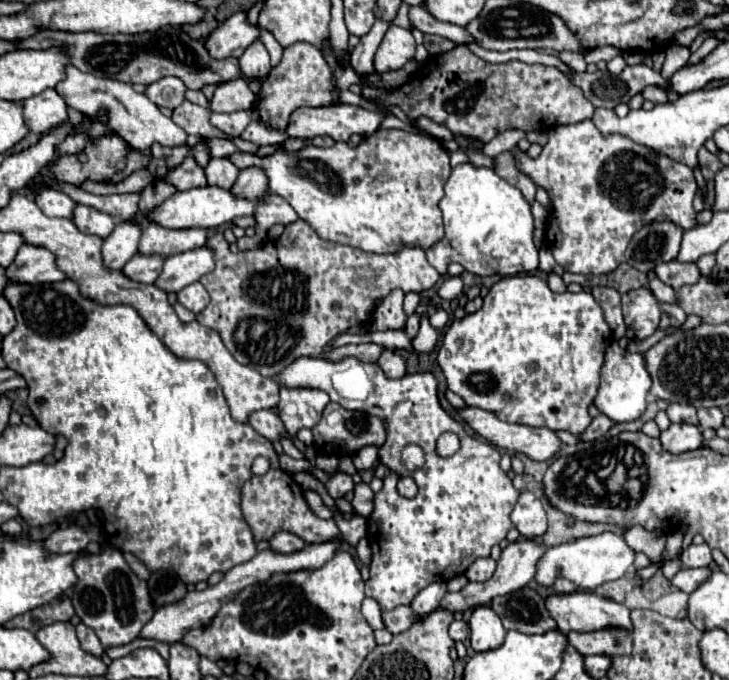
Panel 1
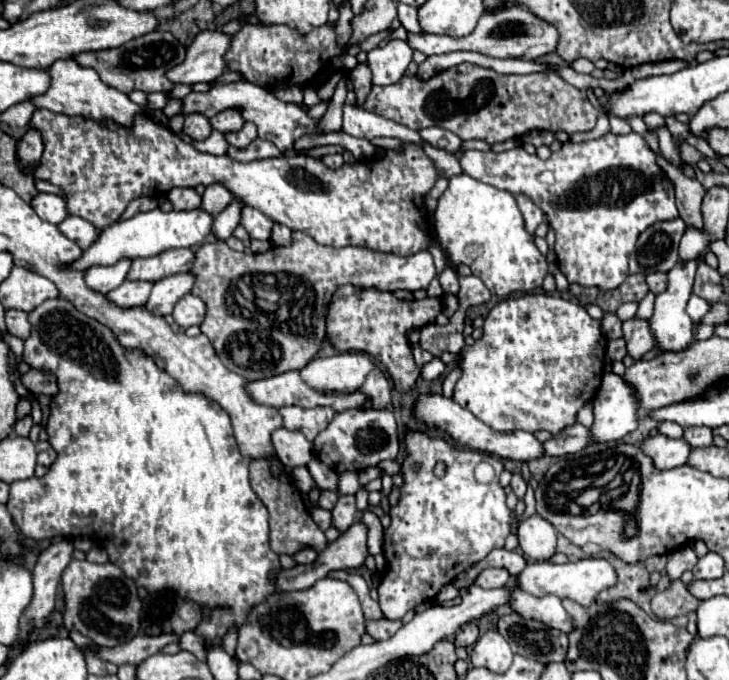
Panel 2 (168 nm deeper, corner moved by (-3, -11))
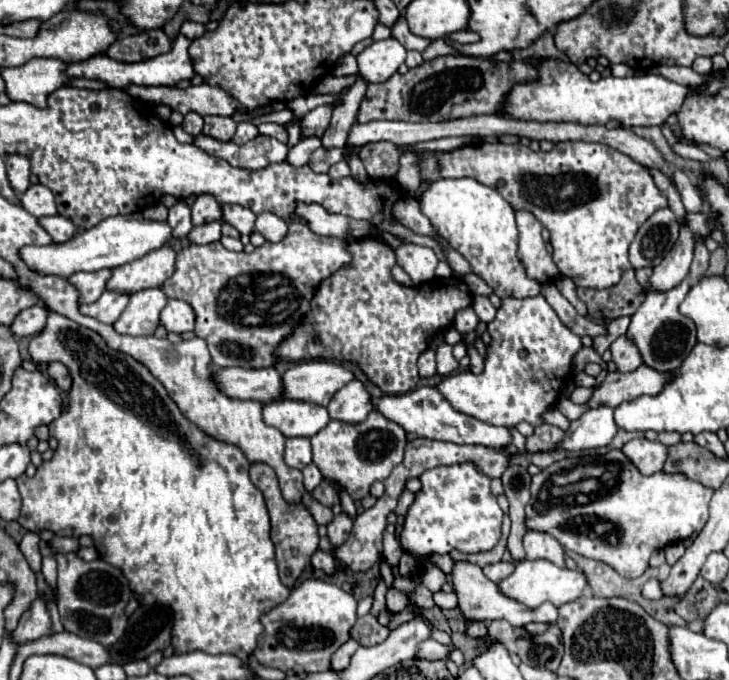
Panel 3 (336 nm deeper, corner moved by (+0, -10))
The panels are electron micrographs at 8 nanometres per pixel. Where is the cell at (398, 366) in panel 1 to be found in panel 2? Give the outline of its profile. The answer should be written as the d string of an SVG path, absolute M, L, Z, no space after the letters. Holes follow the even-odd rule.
M375 367L369 373L369 377L365 379L365 383L361 387L363 387L363 391L367 391L367 395L371 395L371 403L367 403L367 407L375 407L375 409L389 407L389 403L391 403L391 383L379 367Z

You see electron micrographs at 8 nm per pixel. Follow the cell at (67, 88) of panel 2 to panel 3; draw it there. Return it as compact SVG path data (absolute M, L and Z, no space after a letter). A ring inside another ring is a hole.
M32 58L24 66L2 68L6 84L6 96L12 102L28 102L36 108L44 108L48 94L64 86L70 78L64 74L66 62L56 58Z

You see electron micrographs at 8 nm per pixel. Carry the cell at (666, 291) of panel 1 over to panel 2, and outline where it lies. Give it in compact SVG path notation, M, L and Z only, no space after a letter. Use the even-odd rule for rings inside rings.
M691 295L689 303L687 303L687 313L691 315L691 319L701 319L707 311L709 311L709 301L697 297L697 295Z

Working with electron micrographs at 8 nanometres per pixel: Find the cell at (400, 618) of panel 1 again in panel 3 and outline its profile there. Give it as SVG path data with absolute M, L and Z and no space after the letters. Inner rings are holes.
M366 614L356 620L356 624L350 628L350 638L354 638L360 646L376 646L388 638L390 630L388 626L382 626L372 614Z

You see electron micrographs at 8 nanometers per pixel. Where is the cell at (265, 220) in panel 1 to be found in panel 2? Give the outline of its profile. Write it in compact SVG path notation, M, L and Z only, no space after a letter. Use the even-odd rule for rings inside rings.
M243 207L241 225L247 229L247 233L251 235L251 239L269 241L269 239L271 239L271 231L273 231L273 227L275 227L275 221L269 219L269 217L267 217L263 211L259 211L259 209Z

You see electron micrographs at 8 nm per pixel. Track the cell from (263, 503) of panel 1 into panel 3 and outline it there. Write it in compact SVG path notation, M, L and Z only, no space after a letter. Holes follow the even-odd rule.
M252 464L250 478L252 478L254 486L264 494L264 502L266 502L266 508L270 514L270 538L272 538L272 544L276 546L276 562L278 562L278 570L280 570L280 580L288 588L294 588L296 580L300 578L304 568L310 564L312 554L318 550L318 524L304 504L288 504L282 498L276 472L270 466Z

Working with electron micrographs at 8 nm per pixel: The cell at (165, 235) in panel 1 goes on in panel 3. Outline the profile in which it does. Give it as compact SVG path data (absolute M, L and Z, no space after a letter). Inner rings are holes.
M170 246L152 250L134 262L114 268L106 290L134 294L146 288L158 288L164 284L164 280L172 276L174 262L176 252Z

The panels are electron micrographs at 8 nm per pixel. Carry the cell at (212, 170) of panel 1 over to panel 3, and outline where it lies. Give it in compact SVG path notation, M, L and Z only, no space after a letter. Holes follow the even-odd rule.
M210 194L198 196L196 202L192 204L192 224L194 226L202 226L206 222L214 222L220 218L222 218L220 204Z

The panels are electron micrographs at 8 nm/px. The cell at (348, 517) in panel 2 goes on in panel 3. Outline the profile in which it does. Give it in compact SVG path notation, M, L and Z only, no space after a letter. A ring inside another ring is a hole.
M342 512L340 516L336 516L336 518L328 524L328 538L330 538L332 550L346 542L346 538L350 536L350 530L352 530L352 520L350 520L348 514L344 514L344 512Z

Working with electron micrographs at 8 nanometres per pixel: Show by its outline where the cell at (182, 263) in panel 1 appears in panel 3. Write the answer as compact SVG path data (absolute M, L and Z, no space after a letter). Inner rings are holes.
M148 288L130 296L126 310L114 322L114 330L118 334L132 336L148 336L154 334L160 320L160 310L166 306L168 298L162 288Z

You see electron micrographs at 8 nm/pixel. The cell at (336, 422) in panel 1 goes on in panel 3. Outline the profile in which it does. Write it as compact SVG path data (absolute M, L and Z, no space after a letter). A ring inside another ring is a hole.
M372 410L366 422L348 424L330 420L324 430L320 430L312 440L314 464L322 472L326 480L334 480L342 484L354 500L362 500L368 496L370 486L376 480L386 480L394 466L398 466L404 458L406 432L402 426L388 422L380 412Z

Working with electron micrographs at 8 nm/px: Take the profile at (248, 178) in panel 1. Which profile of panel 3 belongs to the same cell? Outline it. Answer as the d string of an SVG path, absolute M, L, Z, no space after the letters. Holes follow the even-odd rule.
M210 222L210 224L204 224L204 226L196 226L190 230L188 234L188 240L192 244L210 244L210 242L216 242L220 240L220 228L222 228L222 222Z

